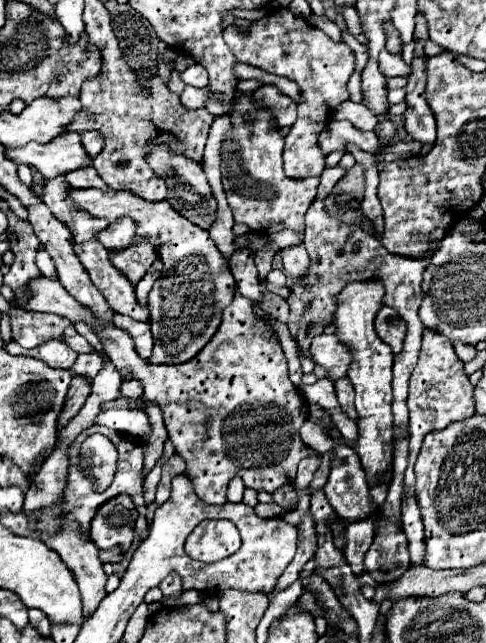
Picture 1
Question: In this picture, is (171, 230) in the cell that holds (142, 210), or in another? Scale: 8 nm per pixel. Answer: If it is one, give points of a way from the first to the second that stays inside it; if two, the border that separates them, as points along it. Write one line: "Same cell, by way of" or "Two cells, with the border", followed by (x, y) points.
Same cell, by way of (172, 229)

